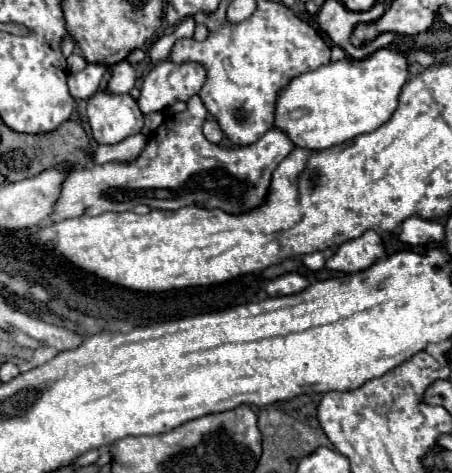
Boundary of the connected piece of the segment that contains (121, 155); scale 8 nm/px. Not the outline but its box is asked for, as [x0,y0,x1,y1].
[92,133,148,163]

